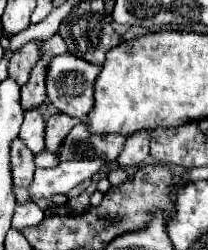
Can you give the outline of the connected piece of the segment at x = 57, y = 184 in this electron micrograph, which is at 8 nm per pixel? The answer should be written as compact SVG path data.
M96 155L92 159L62 163L52 169L36 169L32 187L28 191L16 189L16 201L26 203L26 201L30 201L32 195L36 195L36 197L52 197L56 193L66 195L70 189L74 189L82 181L88 181L96 173L106 169L106 165L108 165L106 155Z

